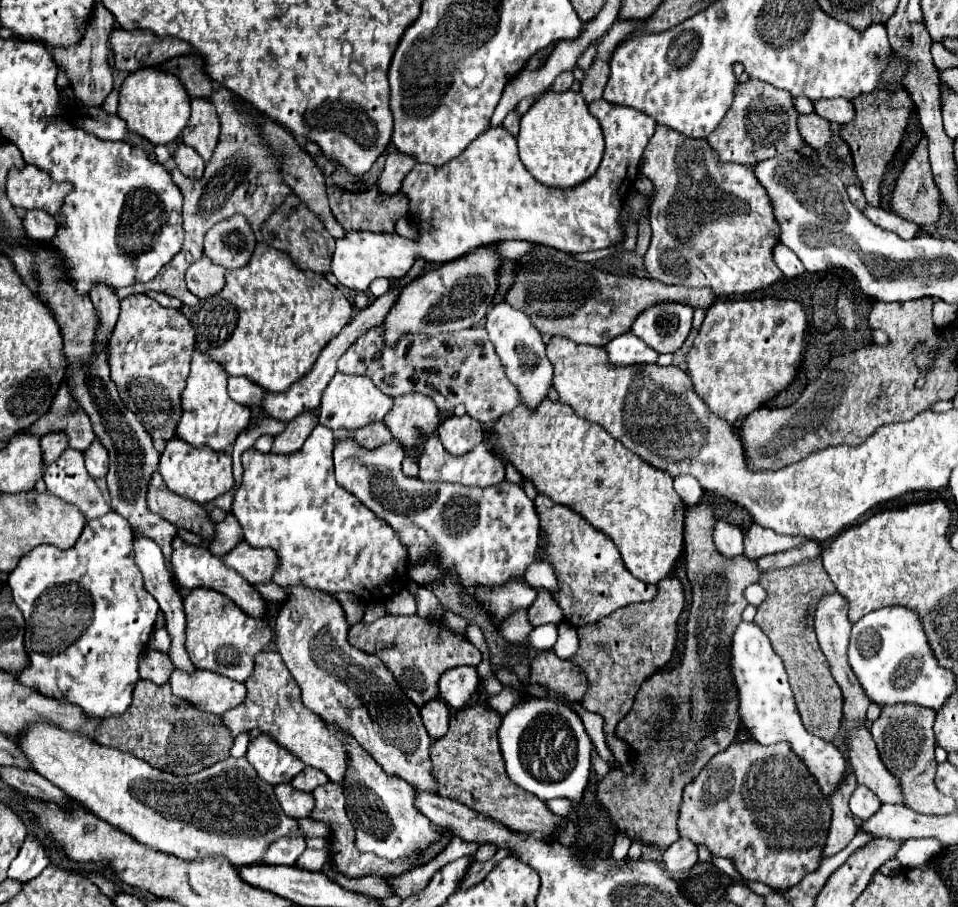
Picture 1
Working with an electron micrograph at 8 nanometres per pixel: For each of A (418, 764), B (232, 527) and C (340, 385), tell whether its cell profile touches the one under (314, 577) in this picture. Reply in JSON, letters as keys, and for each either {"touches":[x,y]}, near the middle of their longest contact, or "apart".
{"A":{"touches":[310,587]},"B":{"touches":[239,524]},"C":{"touches":[326,426]}}

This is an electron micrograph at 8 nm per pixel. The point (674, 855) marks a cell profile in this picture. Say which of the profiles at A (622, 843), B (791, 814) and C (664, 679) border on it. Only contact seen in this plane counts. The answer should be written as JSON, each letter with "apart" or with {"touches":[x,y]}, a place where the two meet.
{"A":"apart","B":{"touches":[689,839]},"C":{"touches":[673,843]}}

